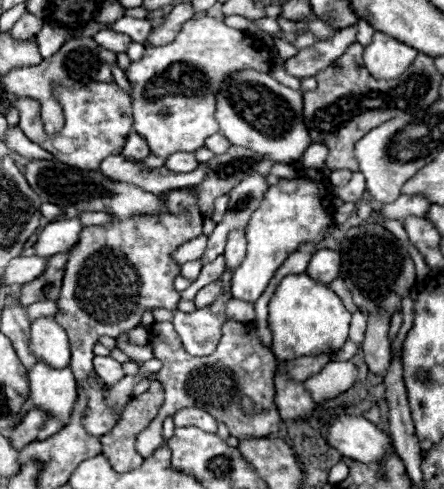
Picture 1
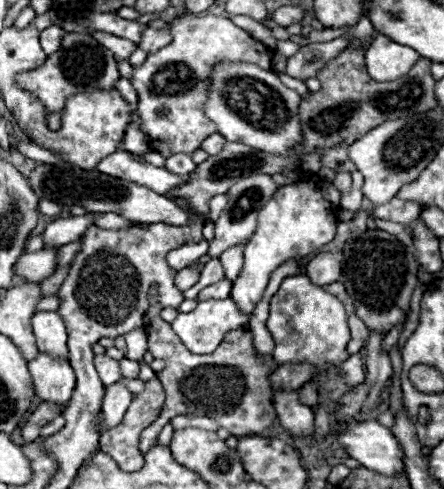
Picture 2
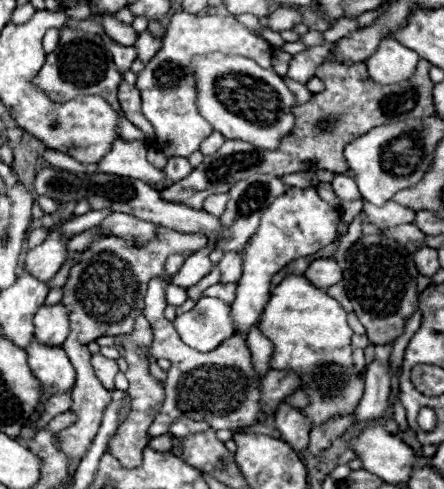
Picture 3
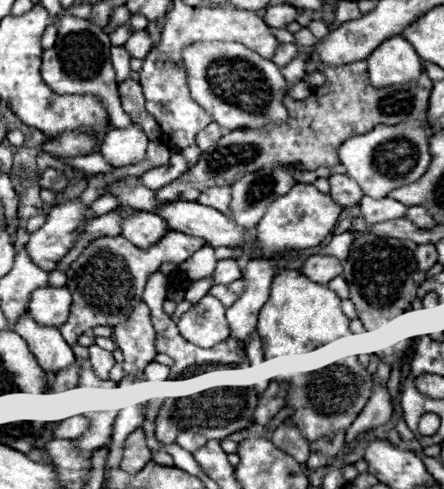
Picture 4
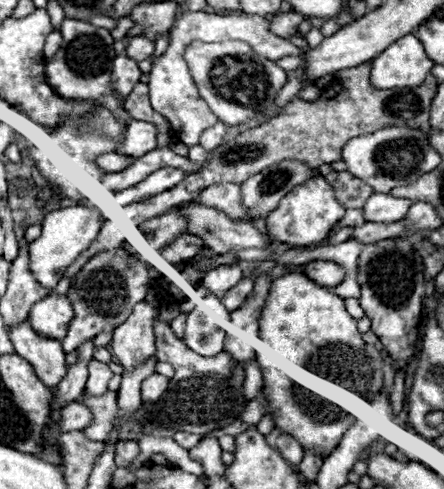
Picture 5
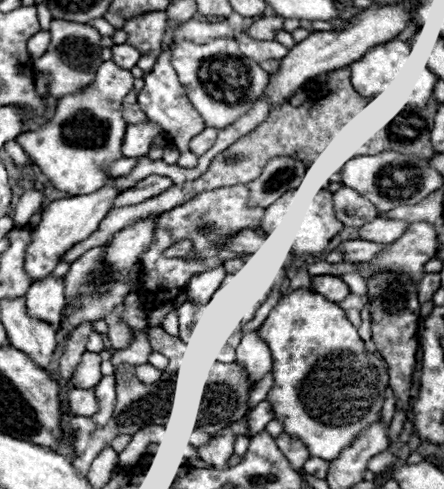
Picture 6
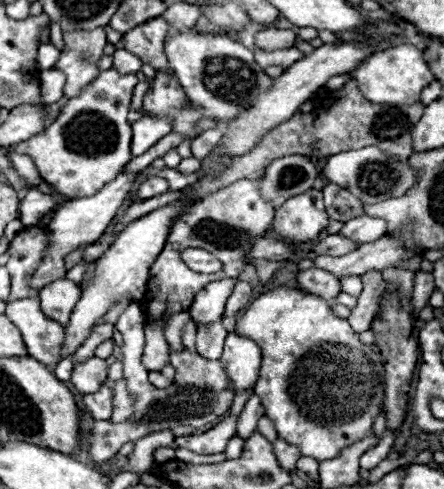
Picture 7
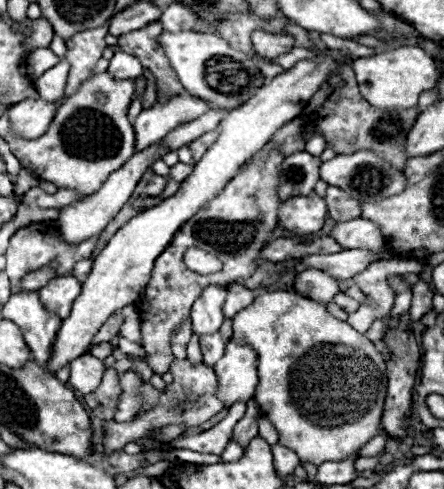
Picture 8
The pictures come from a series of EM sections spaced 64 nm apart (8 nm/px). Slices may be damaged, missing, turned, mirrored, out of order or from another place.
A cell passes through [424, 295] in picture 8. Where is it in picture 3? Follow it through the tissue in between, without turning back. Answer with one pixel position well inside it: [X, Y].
[426, 259]

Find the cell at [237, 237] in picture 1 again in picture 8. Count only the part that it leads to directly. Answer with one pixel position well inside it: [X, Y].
[207, 316]

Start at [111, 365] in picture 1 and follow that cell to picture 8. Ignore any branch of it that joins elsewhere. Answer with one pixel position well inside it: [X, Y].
[86, 372]

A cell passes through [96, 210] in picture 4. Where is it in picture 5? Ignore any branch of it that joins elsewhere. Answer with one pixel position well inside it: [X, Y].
[164, 178]

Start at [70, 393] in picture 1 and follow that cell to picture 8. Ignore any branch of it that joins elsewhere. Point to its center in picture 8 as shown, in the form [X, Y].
[41, 328]

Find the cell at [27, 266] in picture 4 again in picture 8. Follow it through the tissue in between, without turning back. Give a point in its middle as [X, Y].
[38, 244]

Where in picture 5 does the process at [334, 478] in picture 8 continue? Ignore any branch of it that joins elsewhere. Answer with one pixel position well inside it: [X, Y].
[333, 476]

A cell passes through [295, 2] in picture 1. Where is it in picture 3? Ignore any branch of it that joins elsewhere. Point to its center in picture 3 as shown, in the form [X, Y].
[283, 19]

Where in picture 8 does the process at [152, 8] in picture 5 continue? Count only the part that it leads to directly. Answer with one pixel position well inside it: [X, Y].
[144, 44]

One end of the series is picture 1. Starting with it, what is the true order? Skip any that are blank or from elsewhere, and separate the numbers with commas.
1, 2, 3, 4, 5, 6, 7, 8

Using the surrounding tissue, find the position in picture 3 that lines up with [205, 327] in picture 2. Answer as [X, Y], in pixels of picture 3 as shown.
[205, 327]

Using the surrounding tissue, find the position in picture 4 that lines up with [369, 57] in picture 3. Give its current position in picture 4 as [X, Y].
[368, 51]

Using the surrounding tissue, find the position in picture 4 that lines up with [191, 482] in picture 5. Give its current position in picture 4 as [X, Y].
[198, 486]

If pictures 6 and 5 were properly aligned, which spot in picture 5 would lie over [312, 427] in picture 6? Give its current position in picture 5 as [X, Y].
[302, 429]

